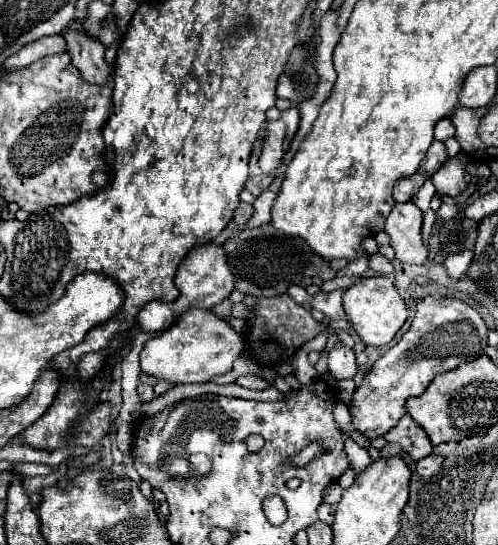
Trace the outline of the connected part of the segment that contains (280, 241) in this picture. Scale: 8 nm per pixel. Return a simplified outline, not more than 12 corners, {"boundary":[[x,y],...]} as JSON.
{"boundary":[[271,224],[235,232],[235,288],[255,298],[337,276]]}

